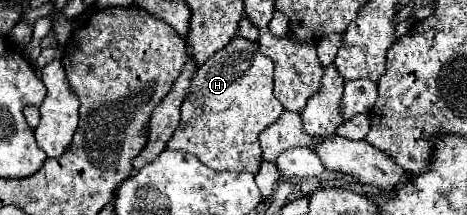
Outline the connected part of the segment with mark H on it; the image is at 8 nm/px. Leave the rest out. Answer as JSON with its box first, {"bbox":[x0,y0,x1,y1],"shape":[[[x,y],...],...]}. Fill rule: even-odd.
{"bbox":[167,36,283,174],"shape":[[[237,36],[197,70],[181,106],[181,122],[167,148],[197,154],[203,164],[219,172],[257,174],[259,162],[263,160],[259,134],[281,112],[283,106],[273,94],[273,60],[257,50],[257,42]]]}

